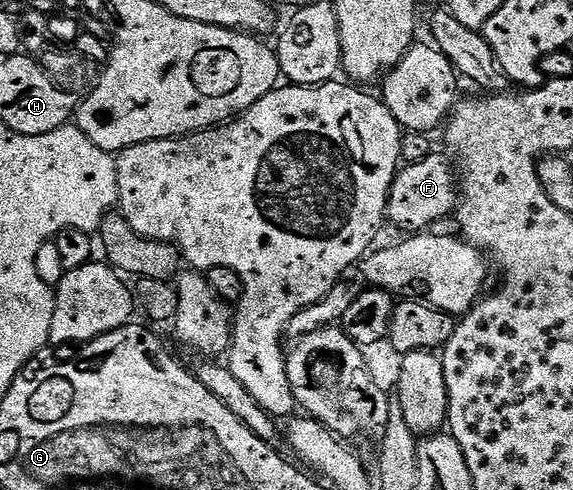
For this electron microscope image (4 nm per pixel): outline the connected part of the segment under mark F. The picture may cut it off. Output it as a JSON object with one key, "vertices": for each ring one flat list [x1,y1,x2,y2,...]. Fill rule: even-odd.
{"vertices":[[431,153,426,159,403,166,394,176,386,202,386,219,402,233,422,233,445,215,453,216,460,202,460,183,455,168,445,154]]}

